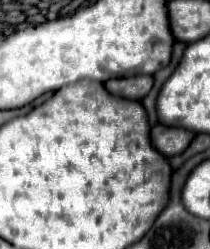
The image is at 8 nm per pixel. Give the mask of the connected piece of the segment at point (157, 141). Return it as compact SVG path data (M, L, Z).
M152 128L150 132L152 146L164 156L182 154L192 138L194 136L190 136L190 132L178 132L174 128L162 128L162 136L160 136L160 128Z

